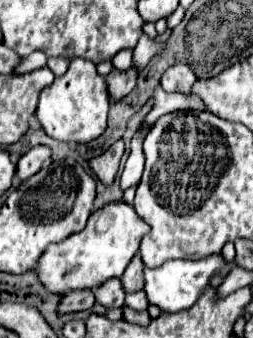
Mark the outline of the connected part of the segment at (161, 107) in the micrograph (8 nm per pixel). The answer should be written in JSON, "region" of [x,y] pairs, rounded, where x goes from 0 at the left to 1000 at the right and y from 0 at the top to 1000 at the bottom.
{"region":[[[632,254],[617,260],[609,302],[617,302],[609,325],[569,355],[585,382],[597,382],[609,361],[648,337],[672,337],[672,331],[696,331],[696,325],[767,325],[767,331],[806,325],[806,302],[775,278],[759,278],[759,290],[719,290],[719,278],[656,278]]]}

